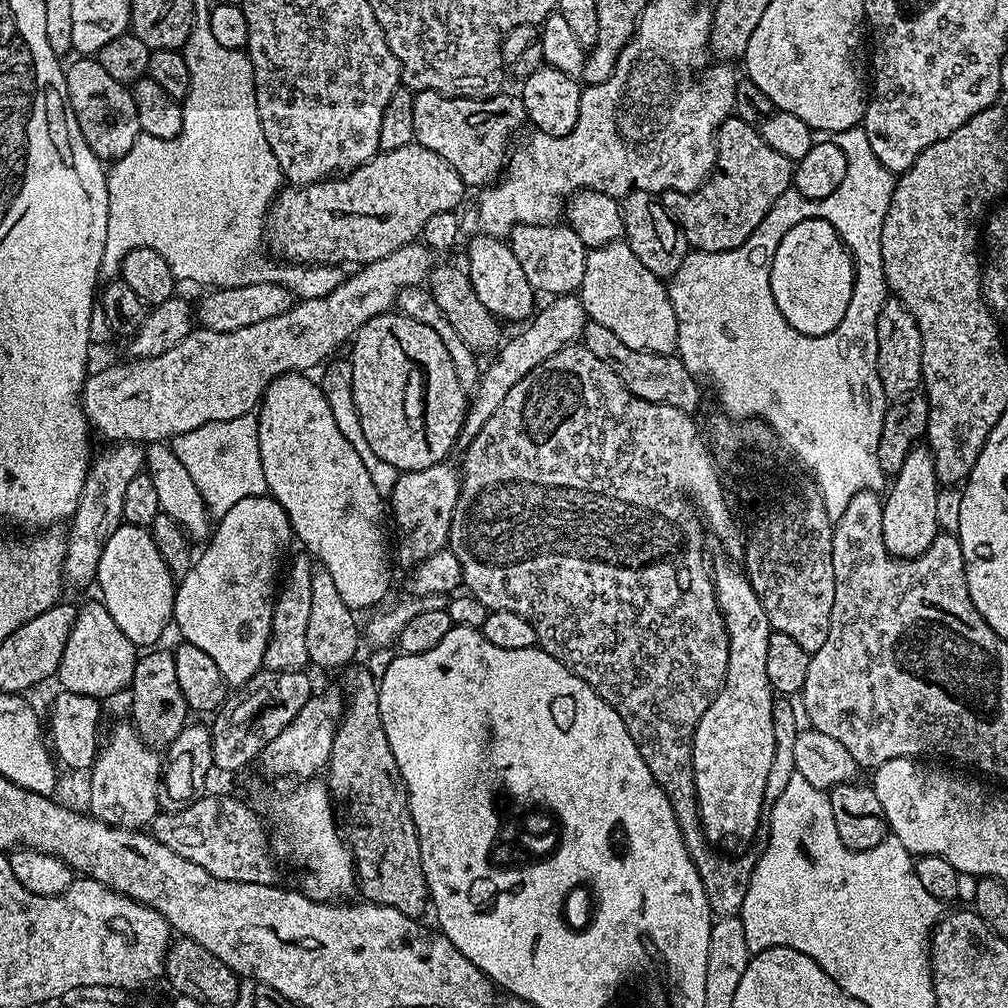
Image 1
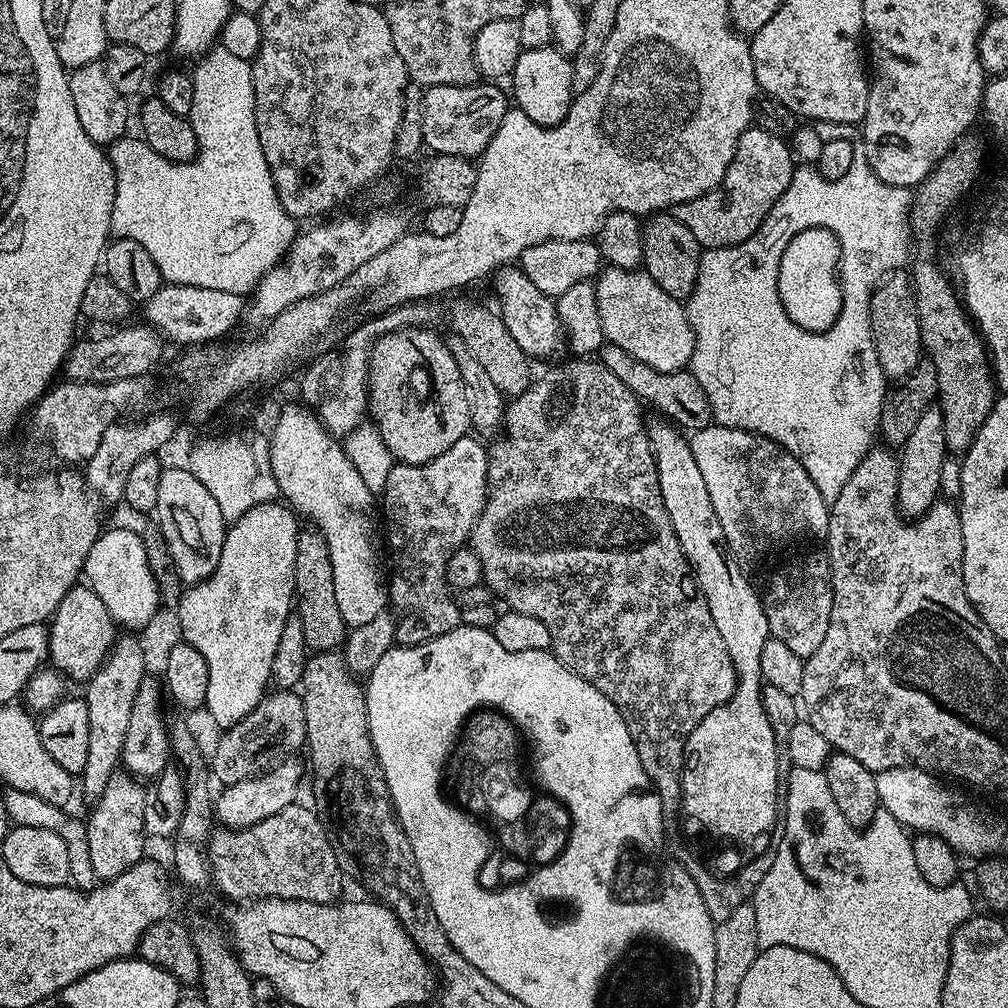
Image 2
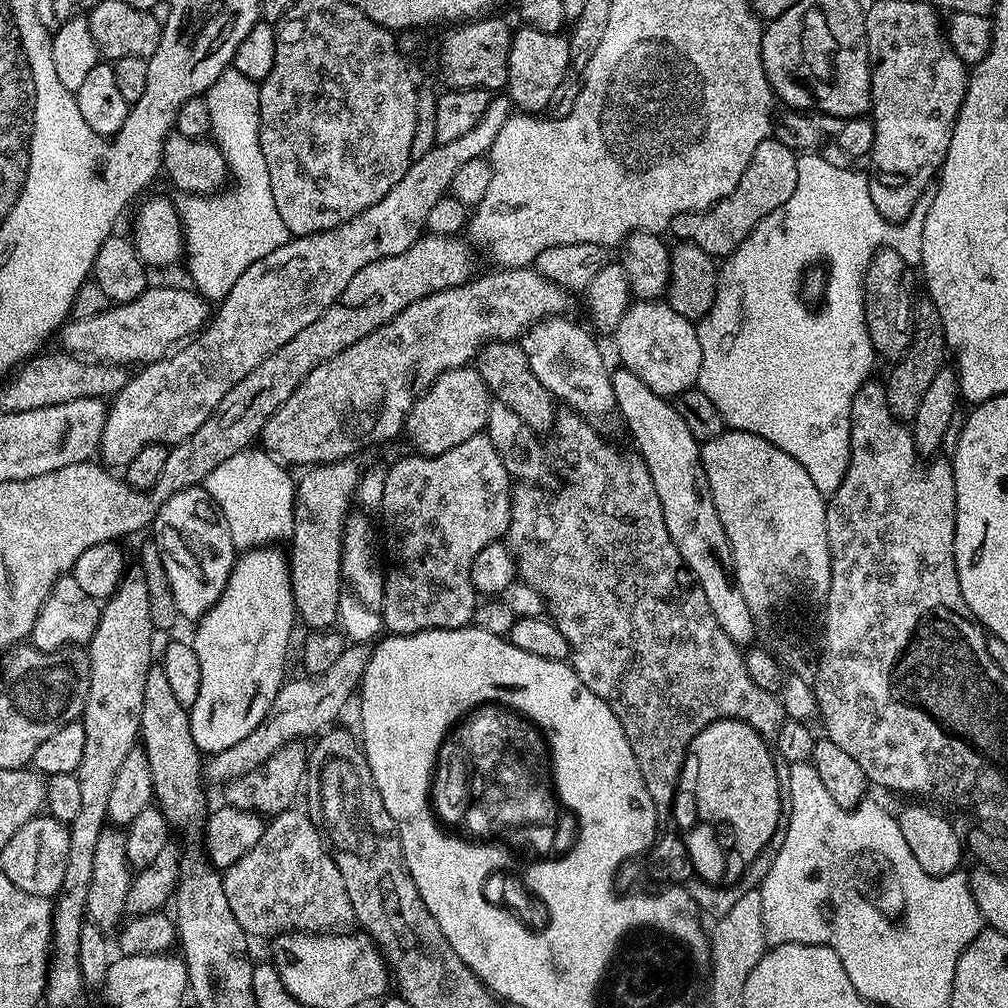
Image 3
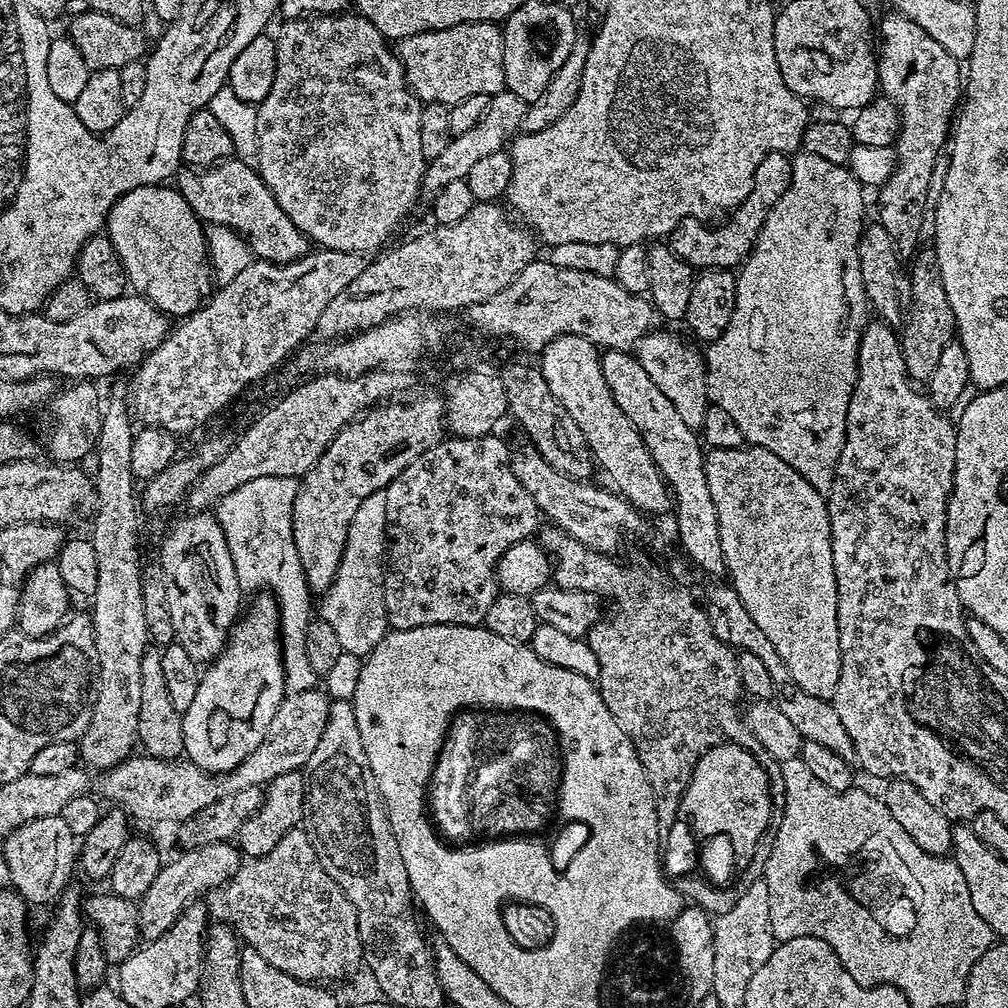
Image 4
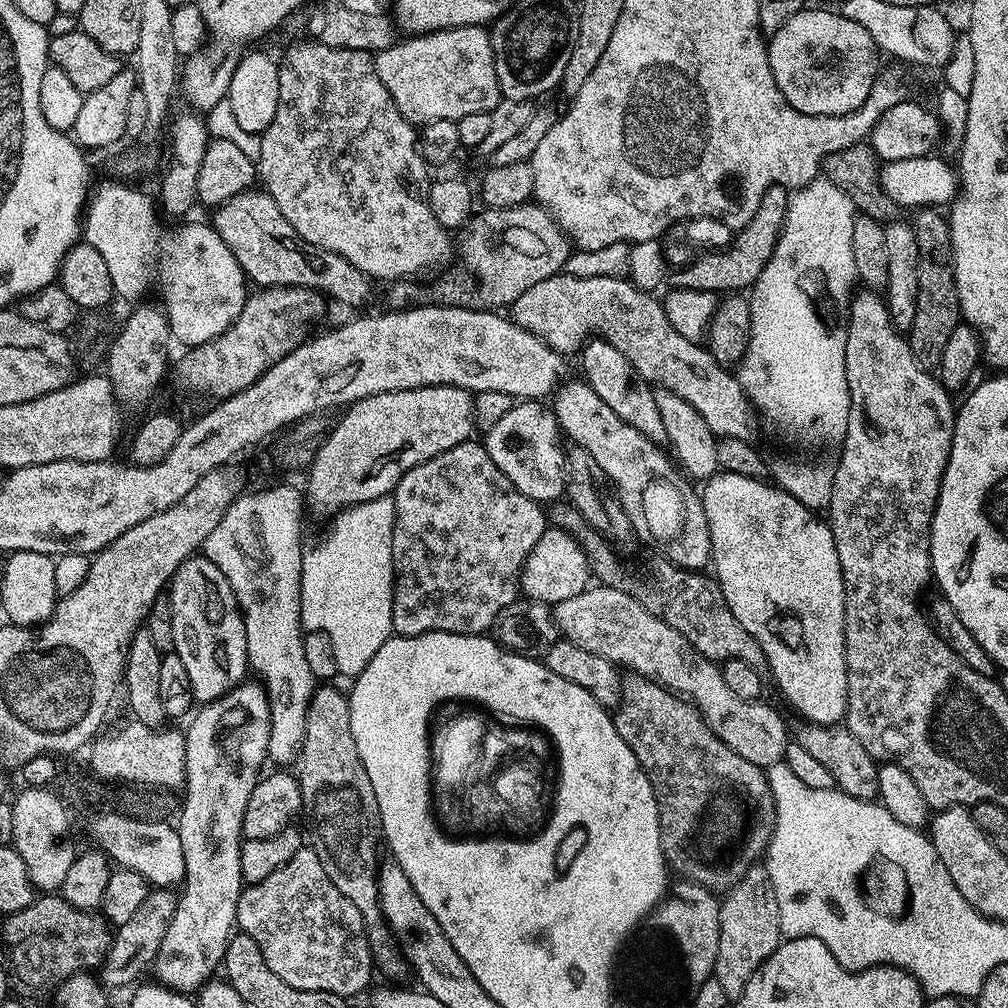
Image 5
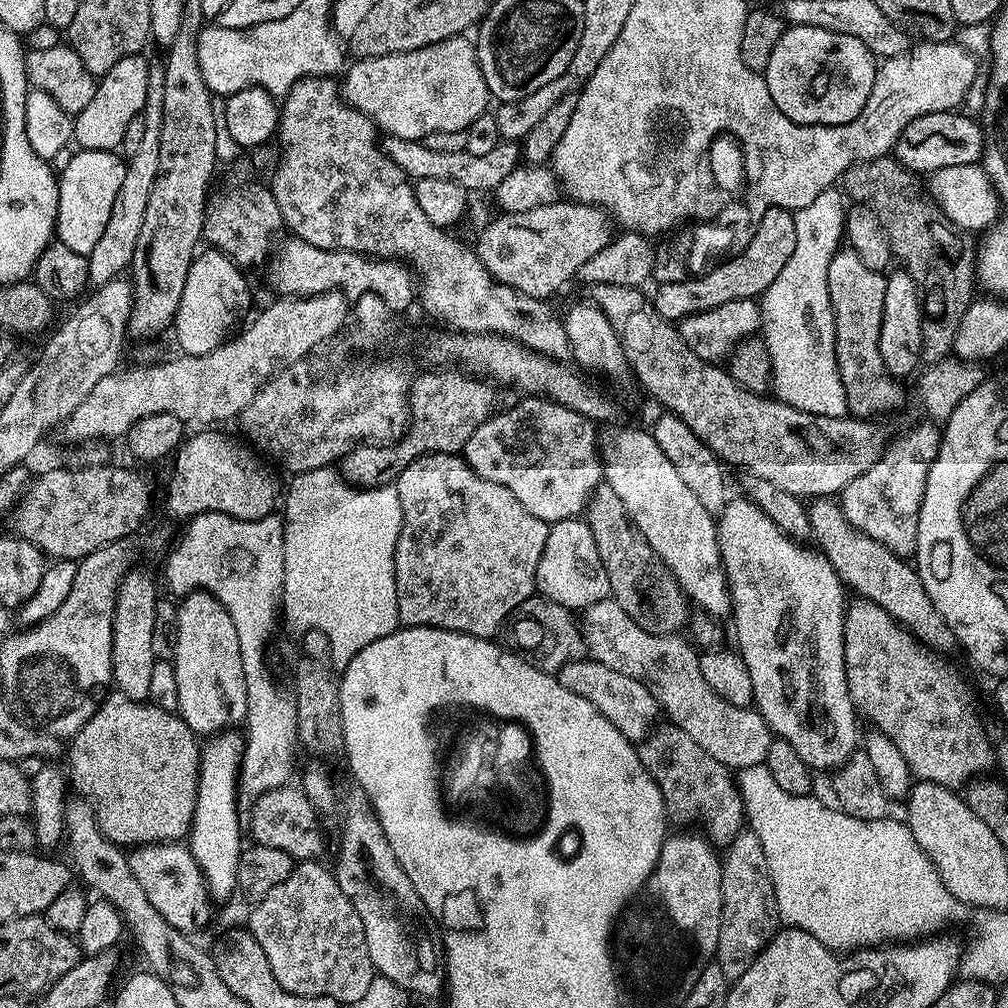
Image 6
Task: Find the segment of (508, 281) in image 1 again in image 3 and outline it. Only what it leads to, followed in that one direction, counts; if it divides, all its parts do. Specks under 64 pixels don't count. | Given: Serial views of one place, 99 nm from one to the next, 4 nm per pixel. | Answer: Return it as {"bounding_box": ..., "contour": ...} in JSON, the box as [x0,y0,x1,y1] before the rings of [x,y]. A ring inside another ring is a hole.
{"bounding_box":[522,315,617,417],"contour":[[[563,315],[540,320],[522,337],[522,347],[530,370],[546,386],[546,390],[561,405],[585,417],[608,416],[617,411],[610,368],[604,365],[604,356],[596,345],[597,337],[587,327],[564,320]],[[588,332],[589,333],[588,333]],[[592,336],[593,337],[592,337]],[[564,403],[564,404],[563,404]]]}

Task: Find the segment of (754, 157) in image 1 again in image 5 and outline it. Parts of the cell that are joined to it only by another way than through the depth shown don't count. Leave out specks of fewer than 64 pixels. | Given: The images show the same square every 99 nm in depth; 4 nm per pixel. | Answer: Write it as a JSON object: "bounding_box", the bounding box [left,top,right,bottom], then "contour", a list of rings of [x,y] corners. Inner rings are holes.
{"bounding_box":[674,187,789,294],"contour":[[[782,187],[768,188],[754,214],[747,217],[744,229],[735,233],[730,246],[723,250],[708,250],[700,256],[685,272],[680,272],[674,281],[677,288],[689,288],[702,292],[715,292],[717,294],[740,294],[751,289],[758,274],[770,262],[774,254],[774,246],[780,237],[780,227],[784,225],[784,215],[788,209],[789,189]]]}

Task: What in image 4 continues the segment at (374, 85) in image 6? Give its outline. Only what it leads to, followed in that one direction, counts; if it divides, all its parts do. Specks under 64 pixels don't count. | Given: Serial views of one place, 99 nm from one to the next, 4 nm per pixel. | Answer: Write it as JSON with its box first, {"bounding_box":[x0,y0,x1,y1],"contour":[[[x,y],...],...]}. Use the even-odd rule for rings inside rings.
{"bounding_box":[398,23,505,105],"contour":[[[495,23],[459,24],[437,32],[423,32],[407,36],[399,41],[398,55],[400,65],[404,68],[404,77],[412,94],[424,104],[453,105],[466,98],[474,98],[474,94],[482,94],[489,98],[505,91],[504,67],[502,66],[503,31]]]}

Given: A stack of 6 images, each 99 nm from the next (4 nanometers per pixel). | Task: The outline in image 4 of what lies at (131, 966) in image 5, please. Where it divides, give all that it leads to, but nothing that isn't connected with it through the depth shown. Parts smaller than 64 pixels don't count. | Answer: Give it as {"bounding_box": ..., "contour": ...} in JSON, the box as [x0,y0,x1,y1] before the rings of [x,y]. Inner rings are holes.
{"bounding_box":[138,840,242,941],"contour":[[[215,840],[201,848],[189,848],[179,853],[177,860],[165,863],[158,870],[150,890],[138,902],[138,919],[140,934],[145,941],[157,940],[178,922],[178,918],[191,904],[201,899],[203,892],[211,888],[223,889],[232,875],[240,868],[242,853],[235,843],[226,840]]]}

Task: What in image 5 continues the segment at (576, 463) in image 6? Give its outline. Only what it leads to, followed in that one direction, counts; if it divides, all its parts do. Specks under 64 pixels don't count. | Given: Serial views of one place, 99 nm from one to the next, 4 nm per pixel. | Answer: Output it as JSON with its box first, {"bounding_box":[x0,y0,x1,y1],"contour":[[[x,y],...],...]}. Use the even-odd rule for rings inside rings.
{"bounding_box":[483,400,566,502],"contour":[[[520,400],[488,432],[483,433],[484,449],[494,460],[494,466],[514,482],[514,486],[526,498],[537,502],[556,502],[565,495],[566,477],[564,461],[566,448],[560,445],[562,433],[556,413],[547,403],[539,400]]]}

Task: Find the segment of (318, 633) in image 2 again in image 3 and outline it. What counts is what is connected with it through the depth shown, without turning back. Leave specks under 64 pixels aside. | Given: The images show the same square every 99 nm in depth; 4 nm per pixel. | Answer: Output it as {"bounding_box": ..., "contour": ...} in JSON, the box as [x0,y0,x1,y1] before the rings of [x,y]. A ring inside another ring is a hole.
{"bounding_box":[287,459,362,630],"contour":[[[355,459],[336,460],[332,464],[318,464],[307,469],[308,472],[304,477],[299,477],[296,484],[296,503],[292,506],[292,535],[290,537],[290,545],[292,544],[292,552],[287,553],[288,569],[290,570],[290,582],[292,583],[292,593],[294,594],[294,606],[296,614],[301,625],[305,624],[308,630],[328,630],[339,621],[340,618],[340,597],[342,595],[342,585],[344,584],[344,575],[342,574],[342,550],[344,549],[344,522],[350,515],[348,507],[354,504],[354,497],[357,495],[362,477],[362,468],[356,465]]]}

